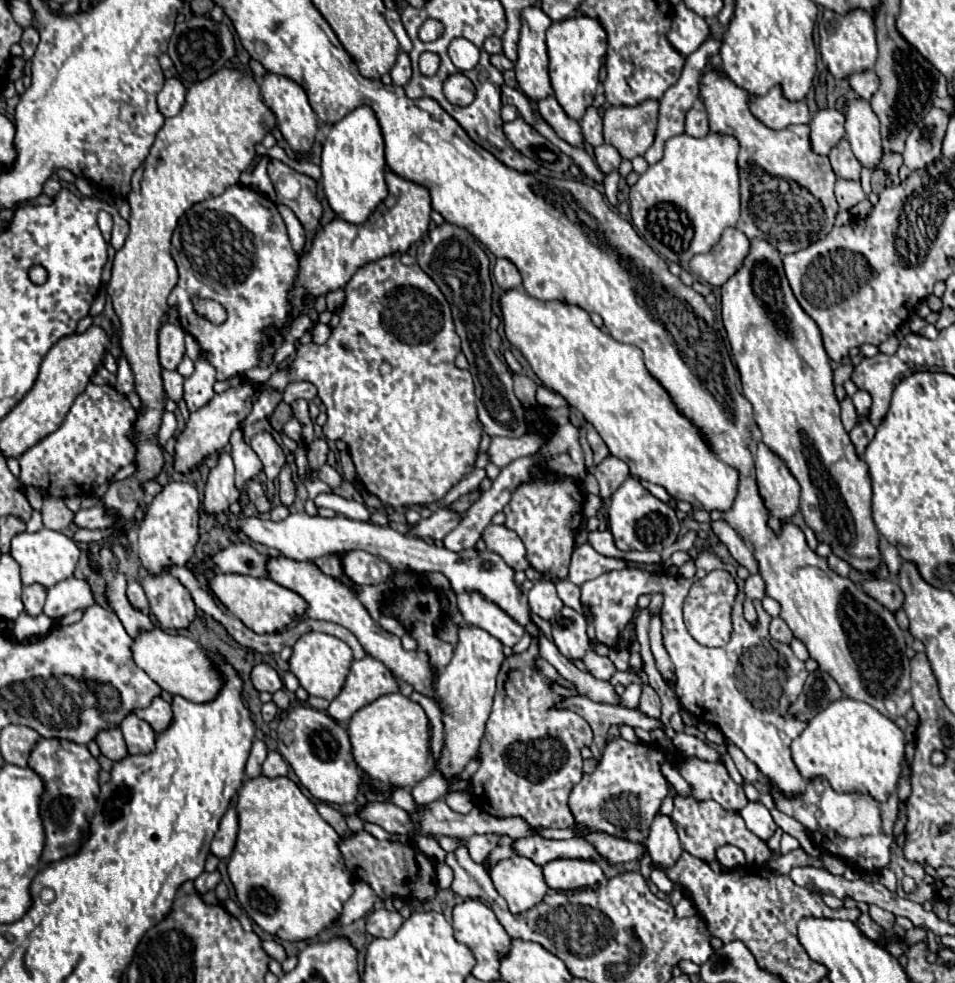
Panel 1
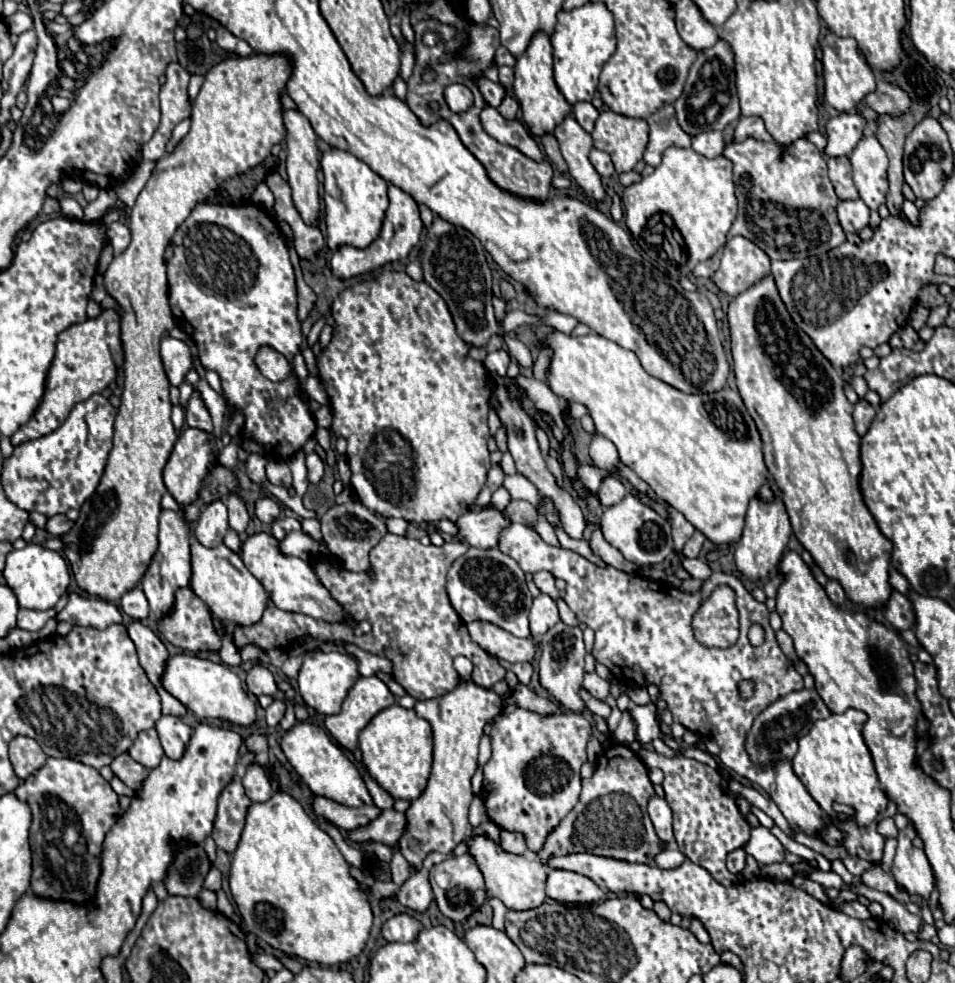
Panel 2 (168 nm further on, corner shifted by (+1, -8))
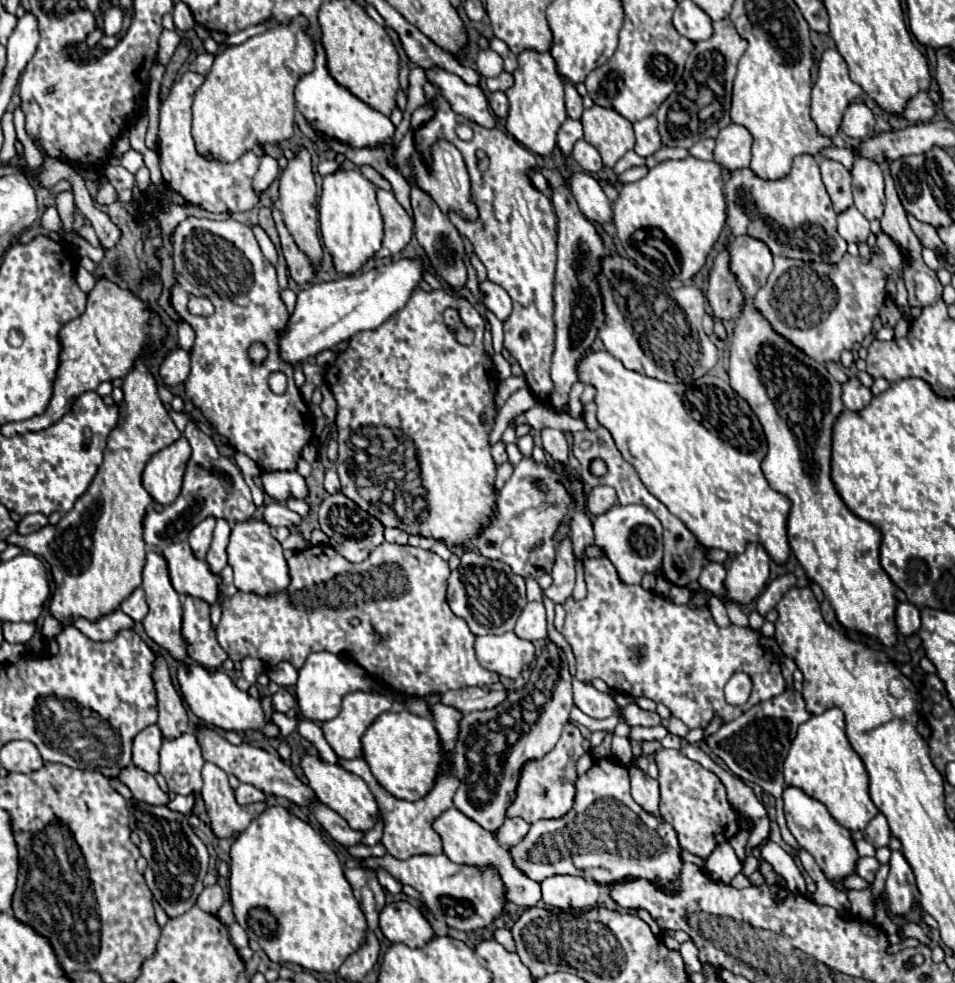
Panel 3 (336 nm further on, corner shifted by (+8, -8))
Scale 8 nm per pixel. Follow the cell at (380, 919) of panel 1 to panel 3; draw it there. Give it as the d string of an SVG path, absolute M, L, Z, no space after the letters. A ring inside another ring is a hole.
M407 901L385 905L379 915L383 935L393 943L405 943L407 947L423 947L431 937L433 929L427 919Z

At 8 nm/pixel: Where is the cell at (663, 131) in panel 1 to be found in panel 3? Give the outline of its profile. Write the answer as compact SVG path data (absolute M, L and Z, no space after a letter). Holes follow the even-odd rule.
M649 115L641 121L635 121L633 123L633 129L635 129L635 137L637 137L637 143L635 143L635 153L641 155L641 157L649 157L653 155L655 151L659 151L663 147L661 143L661 135L659 135L659 129L657 129L657 117L655 115Z

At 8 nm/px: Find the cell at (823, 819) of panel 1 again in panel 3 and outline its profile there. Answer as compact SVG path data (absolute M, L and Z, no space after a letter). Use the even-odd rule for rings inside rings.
M879 813L877 817L871 819L869 827L865 829L865 841L871 843L875 849L879 849L879 847L889 845L889 839L891 839L891 829L887 825L885 815Z

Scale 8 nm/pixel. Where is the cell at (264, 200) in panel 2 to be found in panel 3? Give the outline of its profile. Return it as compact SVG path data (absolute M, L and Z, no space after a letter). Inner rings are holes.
M259 149L259 155L261 155L261 165L259 165L259 171L253 177L253 189L261 195L263 191L269 189L273 179L279 175L279 169L277 169L277 161L273 157L263 155L261 149Z

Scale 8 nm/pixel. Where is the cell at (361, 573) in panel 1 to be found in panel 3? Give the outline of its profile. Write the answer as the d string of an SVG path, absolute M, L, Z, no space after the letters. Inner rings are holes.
M335 493L323 499L319 507L319 529L329 537L329 545L351 563L365 561L369 553L379 543L383 543L383 525L377 523L377 519L373 519L373 515L367 511L361 511L361 507L357 507L343 493Z

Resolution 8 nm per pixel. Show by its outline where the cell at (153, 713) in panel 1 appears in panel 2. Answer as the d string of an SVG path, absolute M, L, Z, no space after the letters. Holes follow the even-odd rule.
M164 715L156 721L156 731L158 731L162 747L166 751L166 757L180 759L180 755L184 755L184 747L188 745L190 735L192 735L192 727L182 723L182 719L178 719L178 717Z

